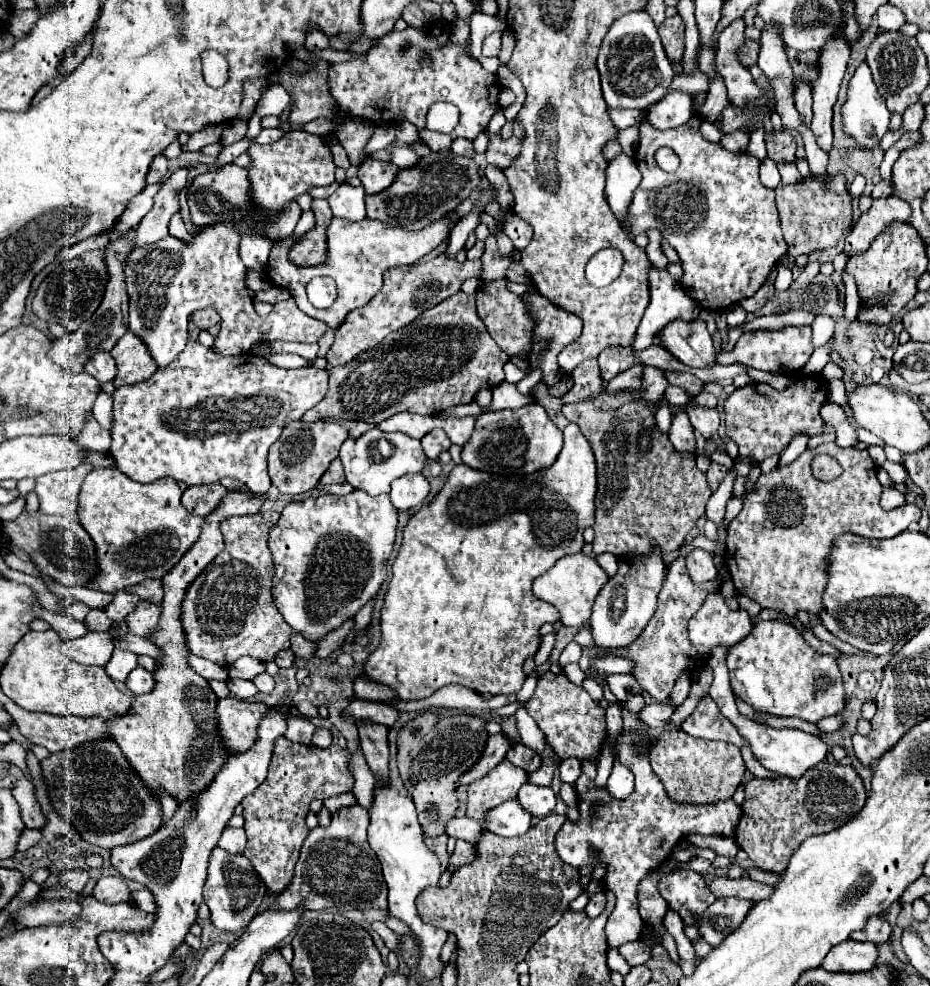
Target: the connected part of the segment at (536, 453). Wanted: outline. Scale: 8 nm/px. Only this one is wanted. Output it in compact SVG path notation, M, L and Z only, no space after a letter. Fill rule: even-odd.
M529 404L517 410L499 410L477 416L475 430L461 450L461 460L491 474L529 474L551 466L563 446L563 432L547 416L539 404Z

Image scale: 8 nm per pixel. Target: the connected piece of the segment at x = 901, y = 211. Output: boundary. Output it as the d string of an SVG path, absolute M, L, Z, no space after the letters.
M899 196L891 198L877 198L873 200L873 206L869 212L861 214L857 224L851 228L851 232L845 238L845 254L855 256L863 254L867 246L873 242L873 238L891 222L911 222L911 206L909 202L901 200Z

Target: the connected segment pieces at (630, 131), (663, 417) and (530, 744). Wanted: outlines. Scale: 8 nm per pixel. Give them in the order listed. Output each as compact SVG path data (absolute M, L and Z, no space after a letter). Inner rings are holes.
M643 117L639 119L637 124L619 130L617 140L619 140L619 144L621 144L621 148L623 148L623 152L625 152L627 156L635 156L635 152L637 152L637 144L639 144L639 124L641 124L642 121Z
M665 396L661 398L661 406L655 412L655 418L657 418L657 426L661 428L661 432L667 434L667 428L669 428L669 422L671 422L671 404L667 402Z
M519 708L519 712L515 714L517 718L517 726L519 726L519 734L523 738L523 744L535 752L543 752L547 746L545 746L545 738L541 736L539 728L535 726L533 718L527 714L525 708Z

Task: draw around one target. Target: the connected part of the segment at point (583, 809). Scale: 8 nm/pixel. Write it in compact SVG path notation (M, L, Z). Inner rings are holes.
M621 732L615 746L615 754L619 760L629 766L635 774L635 790L627 800L611 798L605 788L595 788L593 780L597 774L597 766L593 762L583 762L583 774L577 780L577 796L579 796L579 812L581 818L577 824L565 822L563 830L555 838L555 846L563 862L581 868L581 866L597 866L599 862L607 862L607 872L603 876L605 888L617 896L617 904L607 920L605 934L609 946L621 946L627 942L641 940L645 922L637 910L637 884L641 878L649 876L653 868L657 868L665 858L669 858L671 850L677 842L689 834L717 834L717 836L733 836L737 822L741 818L741 808L729 798L725 802L717 802L713 806L695 806L695 804L679 804L671 800L661 784L661 780L653 774L651 764L647 760L647 740L641 736ZM591 848L597 848L601 854L595 858Z

